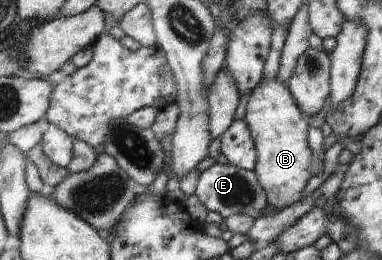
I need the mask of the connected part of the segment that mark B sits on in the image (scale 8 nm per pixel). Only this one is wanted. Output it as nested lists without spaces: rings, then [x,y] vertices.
[[[279,77],[258,86],[248,103],[244,119],[250,124],[257,141],[259,160],[256,171],[267,191],[273,211],[285,210],[301,202],[310,185],[310,179],[315,175],[315,153],[309,140],[311,126],[304,114],[305,111],[288,84],[282,83]]]

